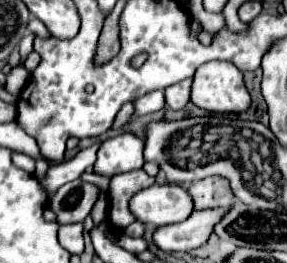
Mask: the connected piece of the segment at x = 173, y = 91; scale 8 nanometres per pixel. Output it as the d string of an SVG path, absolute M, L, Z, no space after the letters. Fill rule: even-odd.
M184 79L172 87L166 87L166 105L170 109L184 109L190 103L190 87L192 79Z

